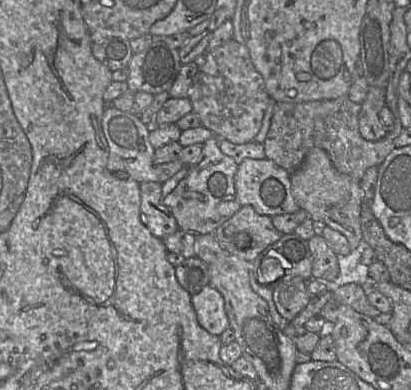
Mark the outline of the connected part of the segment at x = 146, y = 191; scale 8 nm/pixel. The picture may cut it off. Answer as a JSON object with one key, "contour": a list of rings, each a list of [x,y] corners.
{"contour":[[[156,182],[139,184],[141,220],[149,231],[162,240],[179,230],[173,214],[162,202],[162,184]]]}

